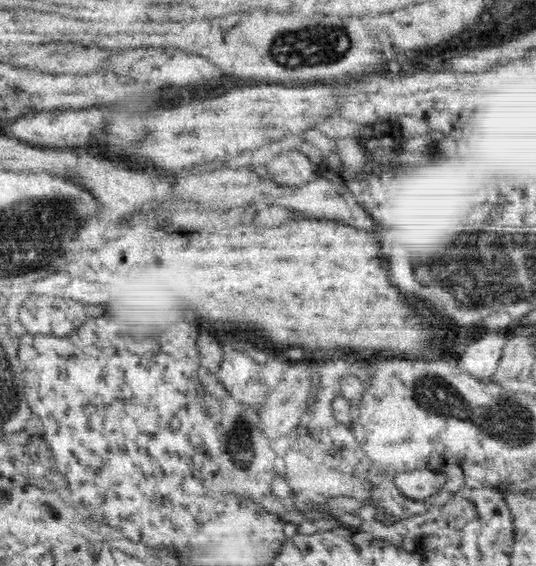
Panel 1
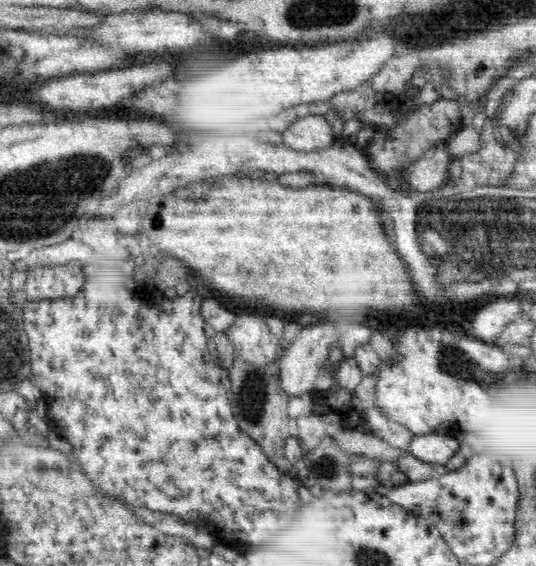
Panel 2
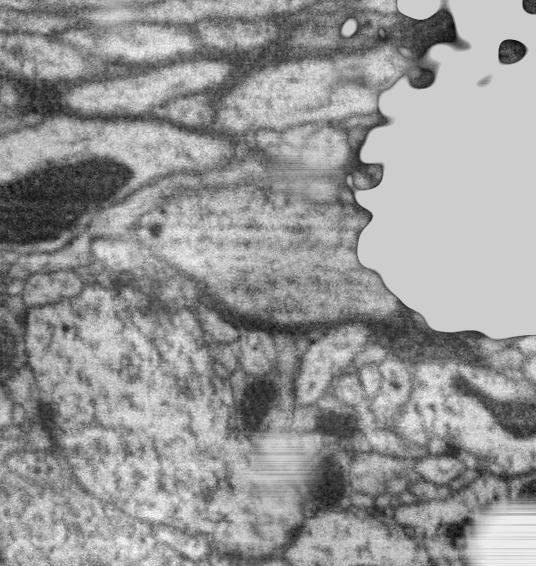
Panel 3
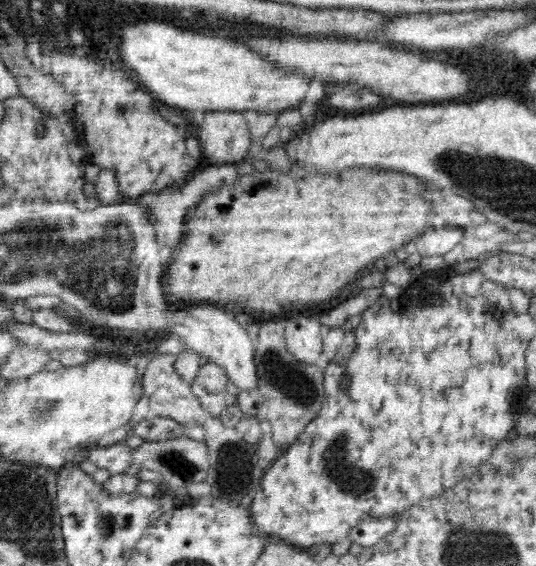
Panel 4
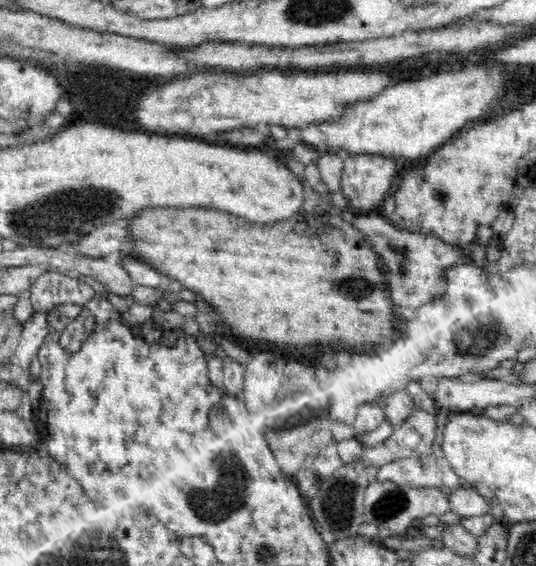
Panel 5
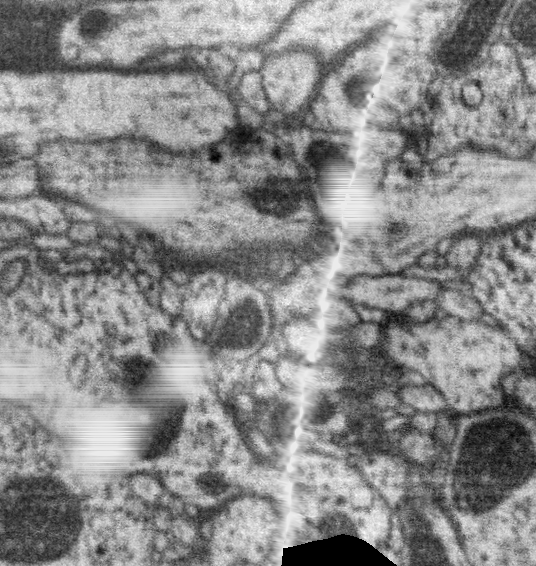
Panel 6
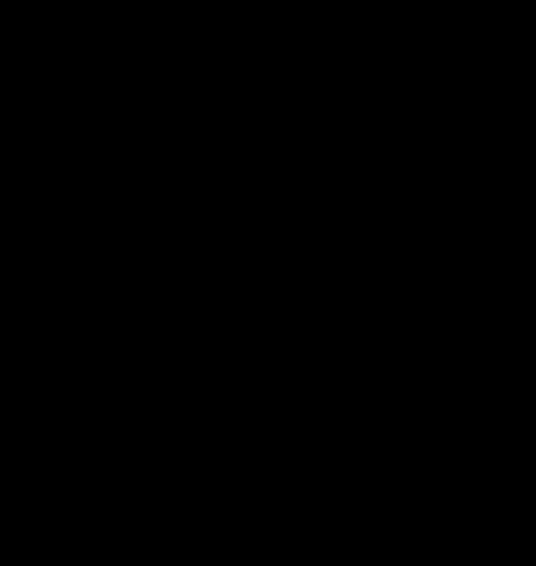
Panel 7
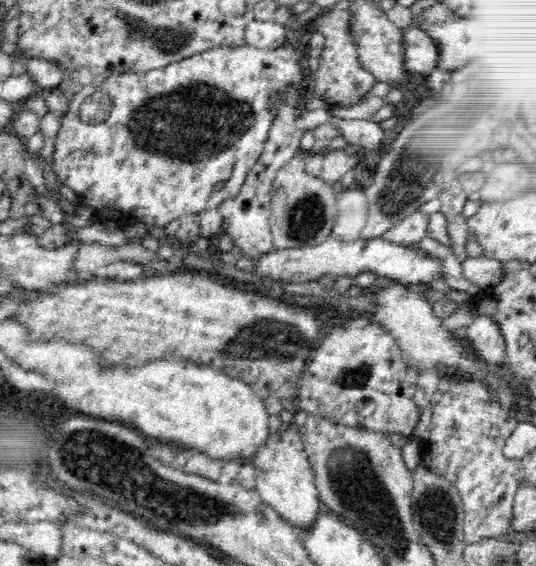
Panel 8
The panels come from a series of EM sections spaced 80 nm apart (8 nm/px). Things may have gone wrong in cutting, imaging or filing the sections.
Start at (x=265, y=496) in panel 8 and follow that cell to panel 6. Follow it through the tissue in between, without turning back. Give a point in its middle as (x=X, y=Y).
(x=290, y=78)

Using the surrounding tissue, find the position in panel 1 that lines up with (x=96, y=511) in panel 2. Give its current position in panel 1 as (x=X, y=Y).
(x=87, y=546)

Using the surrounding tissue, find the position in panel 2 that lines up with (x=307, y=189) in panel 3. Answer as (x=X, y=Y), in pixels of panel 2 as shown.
(x=299, y=172)

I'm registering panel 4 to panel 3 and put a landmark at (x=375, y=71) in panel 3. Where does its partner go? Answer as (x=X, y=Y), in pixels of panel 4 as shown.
(x=182, y=61)

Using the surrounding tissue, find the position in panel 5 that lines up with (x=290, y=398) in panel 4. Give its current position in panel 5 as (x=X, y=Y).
(x=285, y=429)

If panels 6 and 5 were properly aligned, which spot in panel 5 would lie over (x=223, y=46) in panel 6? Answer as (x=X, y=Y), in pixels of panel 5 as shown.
(x=312, y=128)

